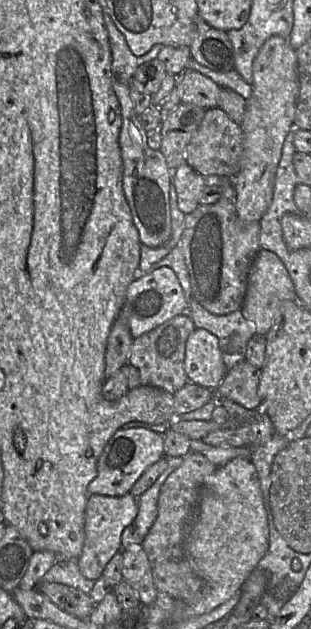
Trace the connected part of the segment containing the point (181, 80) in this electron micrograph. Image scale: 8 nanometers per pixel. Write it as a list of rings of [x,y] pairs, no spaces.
[[[192,69],[177,77],[176,89],[181,102],[205,109],[217,107],[221,90],[218,84]]]

